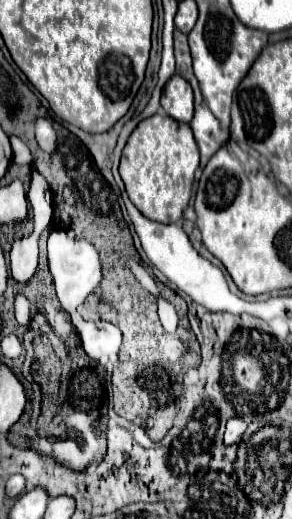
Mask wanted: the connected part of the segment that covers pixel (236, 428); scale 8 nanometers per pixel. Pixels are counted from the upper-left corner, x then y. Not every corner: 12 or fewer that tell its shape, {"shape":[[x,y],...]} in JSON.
{"shape":[[240,417],[228,419],[224,443],[238,443],[246,431]]}

